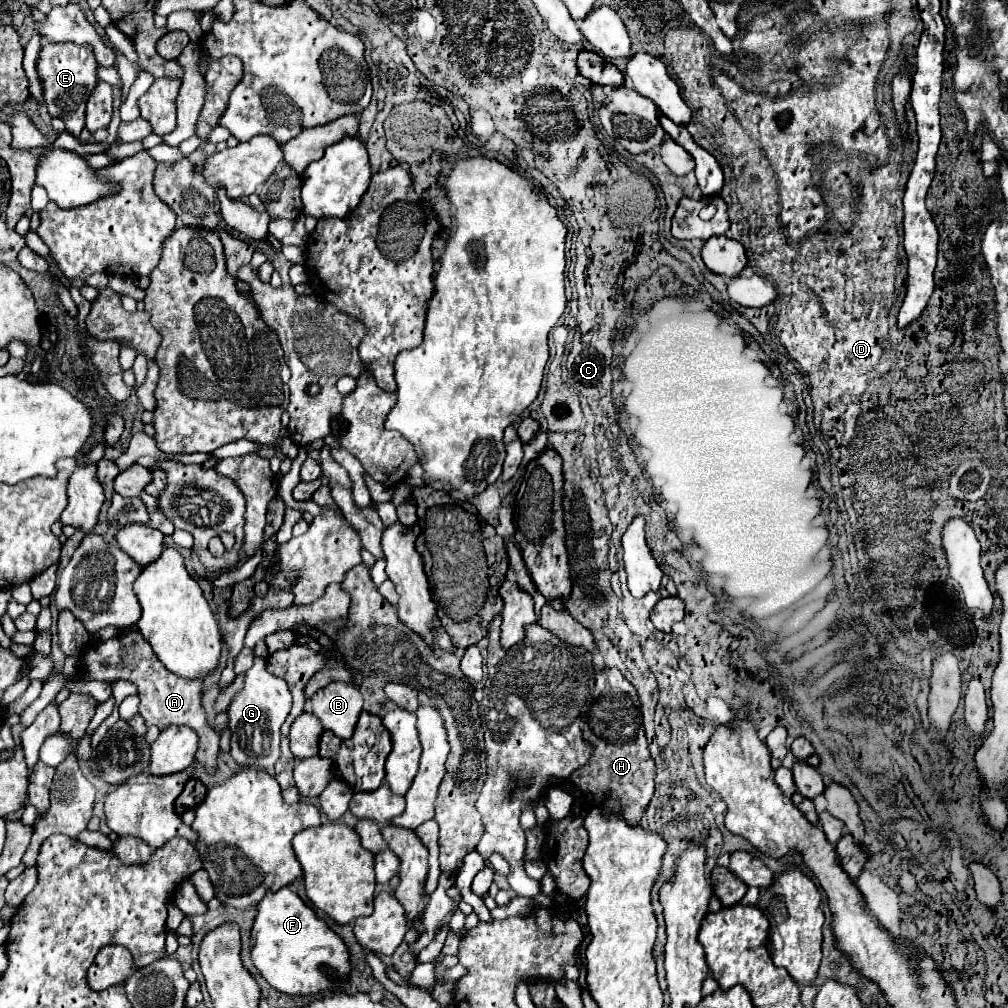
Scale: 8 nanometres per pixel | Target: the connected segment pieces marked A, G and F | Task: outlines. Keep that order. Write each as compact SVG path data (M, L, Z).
M130 632L130 634L118 634L112 640L106 642L96 642L92 644L80 658L78 662L78 672L84 676L84 680L102 680L102 682L118 682L118 680L128 680L136 684L138 688L138 714L144 718L146 726L158 726L160 730L168 728L170 724L186 724L198 734L198 752L196 752L196 762L204 766L206 772L214 774L216 758L218 758L218 740L220 736L212 730L212 726L206 720L206 712L200 704L202 698L202 680L184 680L180 676L174 676L164 668L164 664L156 658L152 652L152 646L140 636L140 632Z
M262 658L254 660L254 666L244 674L244 688L234 696L226 714L232 730L230 754L244 768L272 770L280 756L280 726L284 724L292 704L292 694L282 678L266 670Z
M288 886L276 892L266 892L264 900L260 900L250 936L250 958L252 964L258 968L258 972L262 974L262 978L272 988L284 994L316 994L326 988L338 990L342 988L350 972L348 948L344 946L340 936L336 936L322 920L318 920L314 910L308 908L292 890L288 890Z

